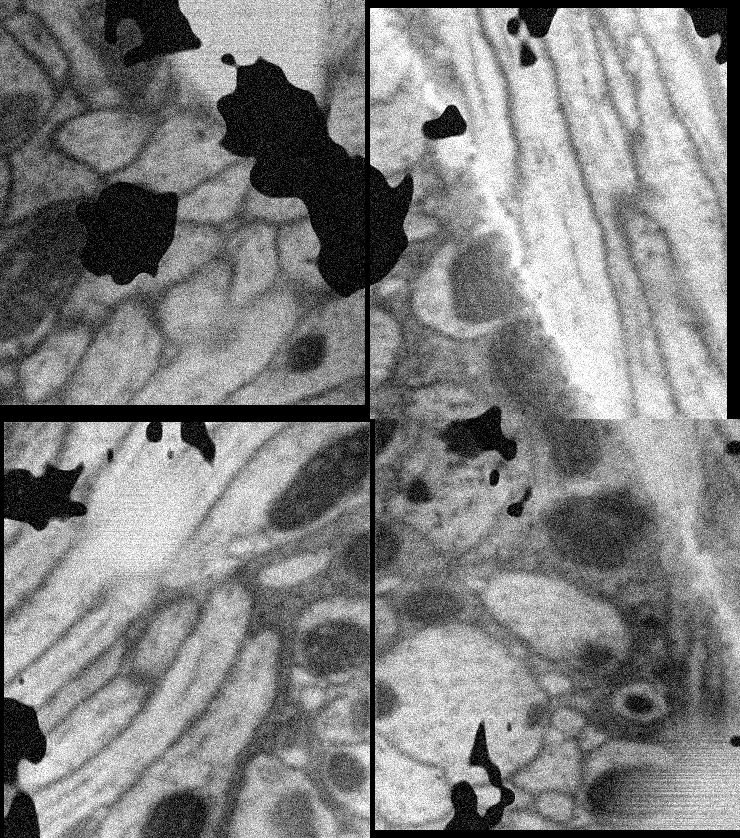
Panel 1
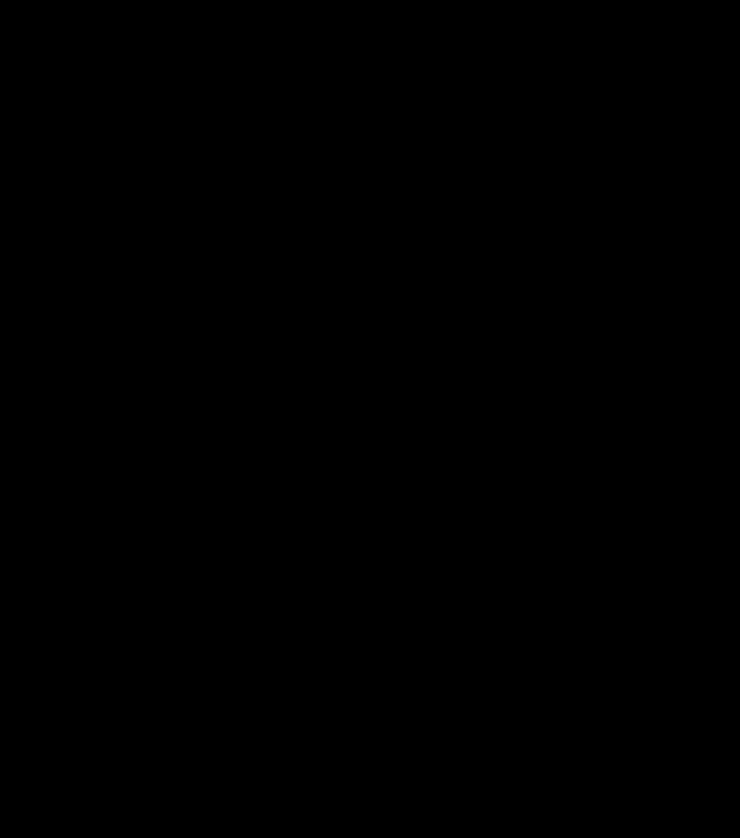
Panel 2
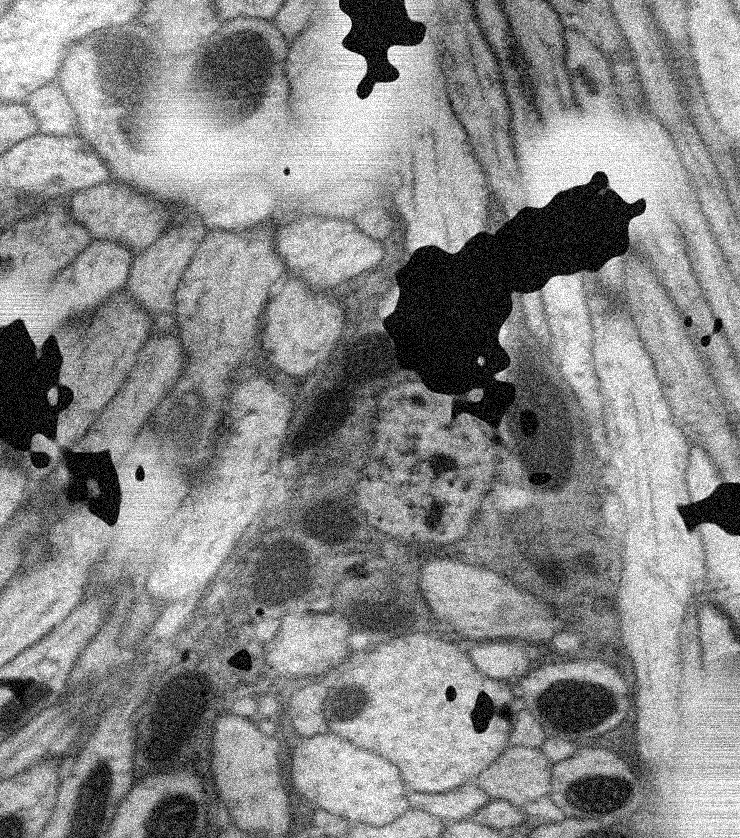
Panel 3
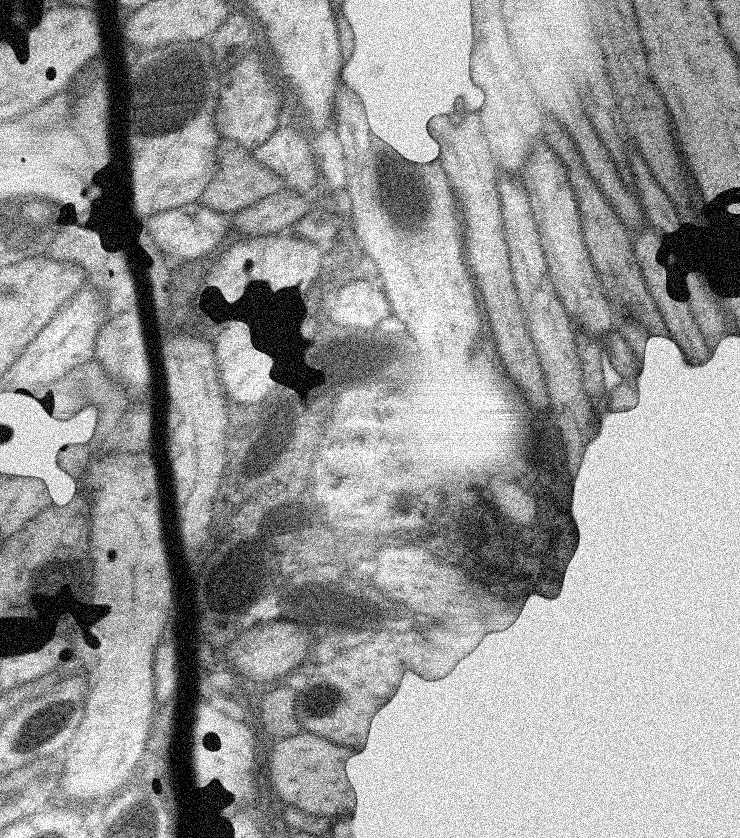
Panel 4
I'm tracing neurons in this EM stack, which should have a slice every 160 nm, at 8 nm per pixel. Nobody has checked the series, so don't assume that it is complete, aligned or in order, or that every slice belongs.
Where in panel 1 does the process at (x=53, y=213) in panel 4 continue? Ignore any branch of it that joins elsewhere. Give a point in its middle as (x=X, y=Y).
(x=109, y=140)

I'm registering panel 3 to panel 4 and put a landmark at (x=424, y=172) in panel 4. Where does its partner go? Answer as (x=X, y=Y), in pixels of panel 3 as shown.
(x=464, y=183)

